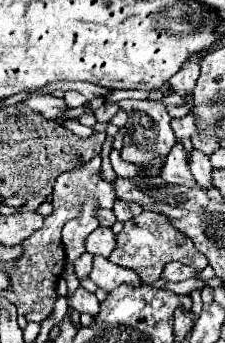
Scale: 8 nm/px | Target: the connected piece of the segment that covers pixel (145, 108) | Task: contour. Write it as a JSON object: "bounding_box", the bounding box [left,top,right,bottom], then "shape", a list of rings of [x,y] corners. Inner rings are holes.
{"bounding_box":[117,99,175,175],"shape":[[[126,99],[117,105],[127,113],[127,125],[125,125],[127,133],[123,139],[125,145],[121,149],[121,157],[125,161],[141,165],[141,175],[157,175],[159,167],[163,165],[163,159],[159,159],[159,155],[167,157],[167,153],[175,145],[175,135],[169,125],[171,115],[167,113],[167,107],[163,105],[163,101],[151,101],[151,99]],[[151,159],[159,159],[159,163],[151,163]]]}

